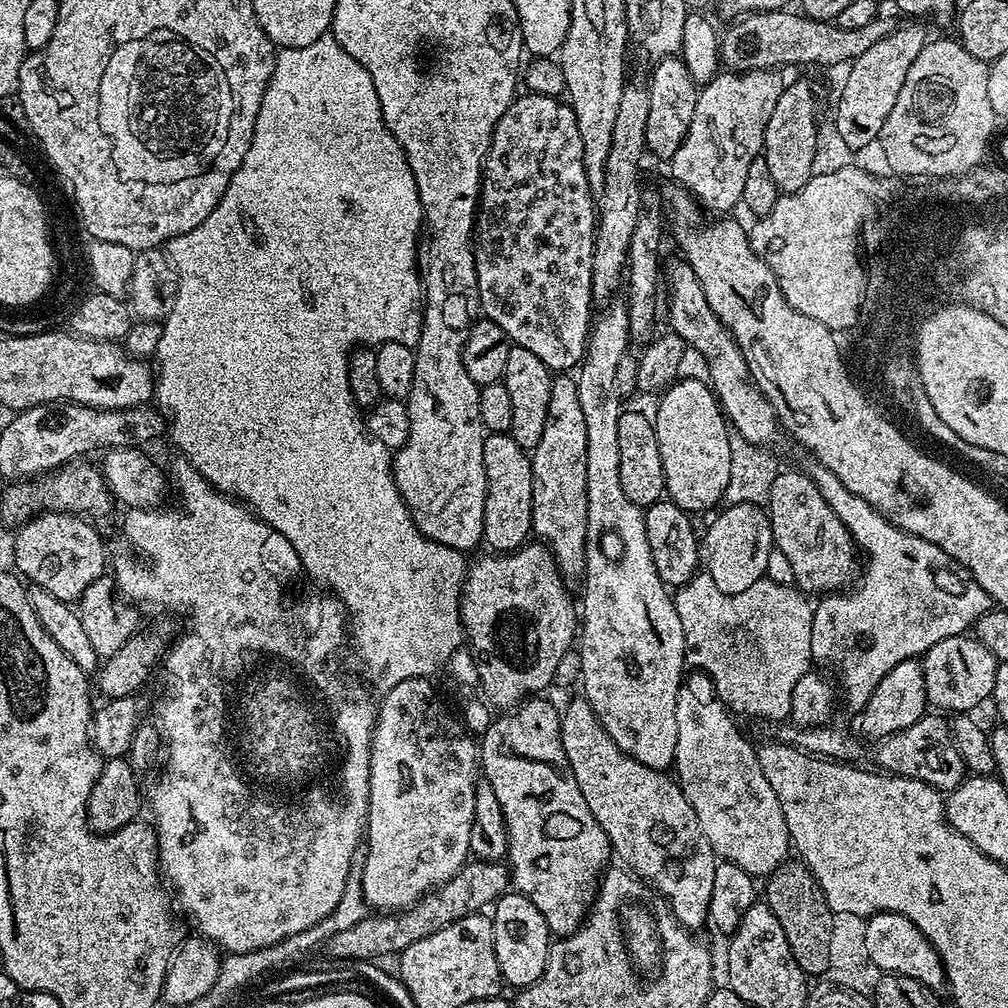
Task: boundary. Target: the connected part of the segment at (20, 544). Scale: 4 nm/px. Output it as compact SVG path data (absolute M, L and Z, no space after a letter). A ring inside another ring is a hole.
M41 512L27 520L15 529L16 541L12 544L12 552L16 555L15 571L25 581L42 587L54 598L79 601L86 586L106 572L104 540L92 524L95 523L71 512Z

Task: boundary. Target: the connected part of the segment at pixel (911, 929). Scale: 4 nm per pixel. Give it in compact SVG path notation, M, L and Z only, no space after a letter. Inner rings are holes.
M878 912L867 917L866 921L866 951L870 962L880 968L881 973L909 976L933 990L945 987L944 964L940 961L940 955L922 934L922 930L918 930L918 926L910 922L910 918L893 912Z

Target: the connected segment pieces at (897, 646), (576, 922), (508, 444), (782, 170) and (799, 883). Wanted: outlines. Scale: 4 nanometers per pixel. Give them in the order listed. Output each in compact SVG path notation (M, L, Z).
M813 463L810 475L820 488L822 498L830 502L830 510L842 518L848 527L848 533L856 541L857 549L868 555L868 565L864 568L864 584L857 588L830 592L819 597L812 609L812 625L810 626L810 650L813 661L817 665L829 664L840 675L838 684L842 693L842 704L853 714L864 711L866 702L870 702L870 694L874 694L874 686L898 666L898 662L915 660L923 657L942 638L965 635L973 627L980 616L994 608L990 594L982 590L982 586L972 577L950 554L946 554L934 542L909 532L903 532L894 526L870 502L858 498L842 482L820 463Z
M529 698L515 710L497 715L482 733L478 760L505 816L511 883L515 891L534 897L549 933L563 938L587 921L598 881L610 864L610 845L568 769L560 733L561 709L540 699L544 698Z
M493 432L485 435L482 462L486 466L486 510L484 511L484 538L483 543L489 544L491 551L496 554L515 552L524 547L532 536L532 491L534 478L532 477L532 457L515 440L515 435L503 432Z
M804 80L789 83L774 106L774 114L770 114L770 122L766 122L762 149L766 166L770 168L770 178L774 178L781 193L801 190L812 177L817 127L815 90Z
M789 858L779 864L765 884L768 885L765 888L763 885L763 899L774 918L778 918L782 930L786 930L786 942L790 942L794 962L798 962L805 976L823 977L833 967L834 959L829 951L833 911L822 894L822 886L818 886L812 871L799 858Z

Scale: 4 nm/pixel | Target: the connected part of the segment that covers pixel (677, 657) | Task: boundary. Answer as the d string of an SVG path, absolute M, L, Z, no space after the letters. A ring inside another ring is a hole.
M616 298L603 305L595 313L594 319L588 330L588 347L584 349L584 359L578 365L578 371L574 379L578 386L578 402L582 405L582 415L586 421L586 498L588 499L588 525L586 526L586 558L584 559L584 608L582 604L582 627L578 632L578 652L580 648L580 672L584 675L583 699L590 702L598 722L614 738L614 742L630 758L642 762L642 766L650 766L661 770L668 770L673 767L676 758L676 747L678 746L678 722L674 719L674 706L678 698L680 681L686 672L686 661L684 659L684 635L682 634L682 622L678 619L675 599L670 595L669 589L662 582L658 570L654 570L654 558L650 554L650 542L646 538L646 526L644 525L644 514L641 508L622 490L622 474L618 474L618 418L622 411L622 398L614 386L614 374L618 371L618 362L624 356L629 355L630 337L628 334L628 305L623 299Z

